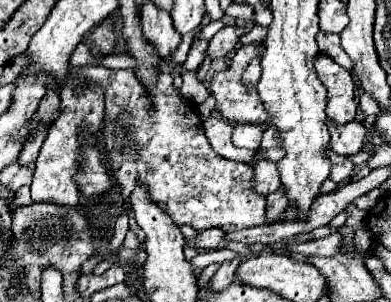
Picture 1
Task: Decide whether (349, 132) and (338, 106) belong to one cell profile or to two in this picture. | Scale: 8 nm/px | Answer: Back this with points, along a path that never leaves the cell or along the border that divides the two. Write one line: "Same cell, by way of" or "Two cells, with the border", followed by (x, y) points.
Two cells, with the border (328, 119), (340, 125), (355, 120)

